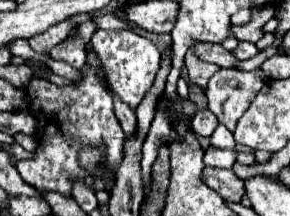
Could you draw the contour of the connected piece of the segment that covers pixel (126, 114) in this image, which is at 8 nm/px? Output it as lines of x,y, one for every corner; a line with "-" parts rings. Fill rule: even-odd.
114,101
114,113
120,121
120,127
124,129
126,135
132,135
136,131
136,115
134,115
134,109
128,107
124,101

